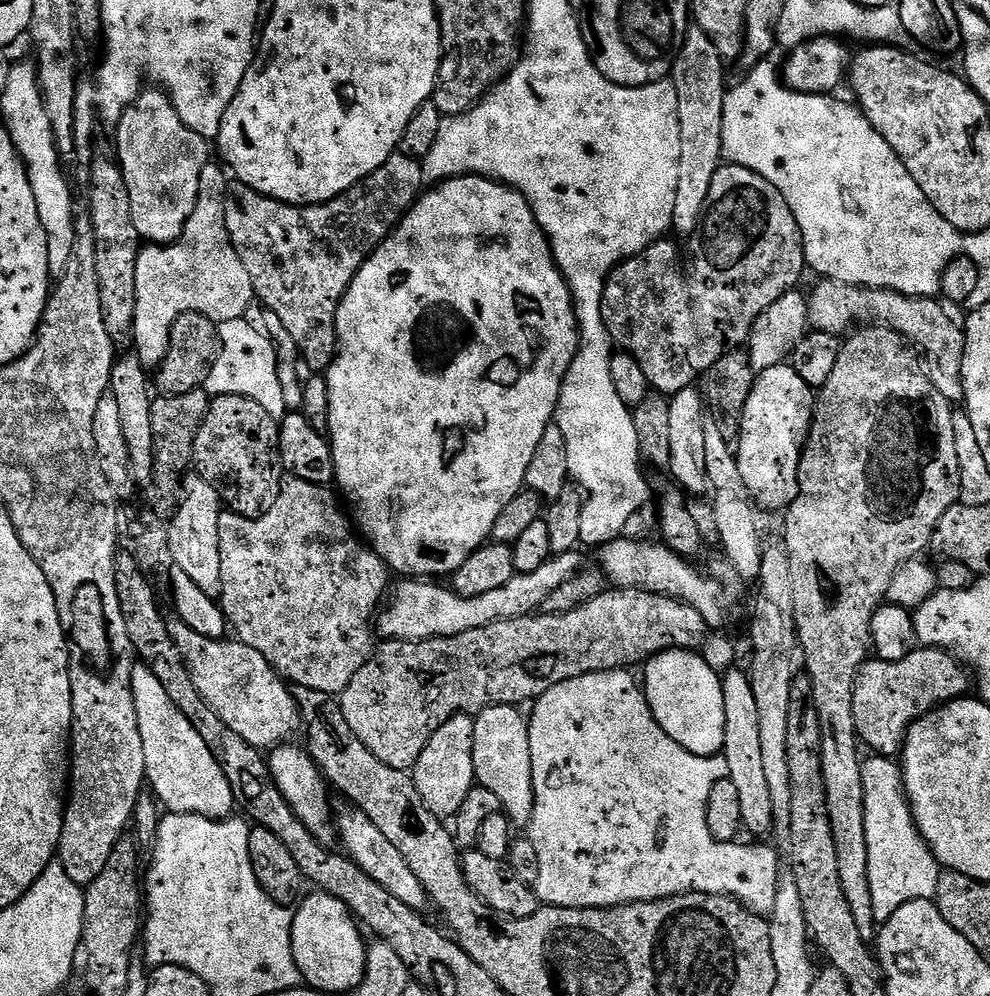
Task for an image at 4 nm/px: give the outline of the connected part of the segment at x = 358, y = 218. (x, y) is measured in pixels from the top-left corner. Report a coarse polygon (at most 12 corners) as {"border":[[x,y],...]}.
{"border":[[393,154],[341,196],[233,179],[226,230],[312,374],[338,306],[425,187]]}

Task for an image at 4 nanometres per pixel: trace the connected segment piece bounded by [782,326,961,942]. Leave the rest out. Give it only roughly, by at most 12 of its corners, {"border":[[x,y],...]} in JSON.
{"border":[[892,328],[818,389],[783,547],[838,878],[869,942],[854,682],[960,498],[953,405]]}

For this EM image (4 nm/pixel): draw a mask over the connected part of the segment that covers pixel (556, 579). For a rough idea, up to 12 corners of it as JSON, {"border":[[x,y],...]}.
{"border":[[553,555],[498,590],[462,597],[404,578],[374,628],[384,640],[466,634],[531,616],[581,571]]}

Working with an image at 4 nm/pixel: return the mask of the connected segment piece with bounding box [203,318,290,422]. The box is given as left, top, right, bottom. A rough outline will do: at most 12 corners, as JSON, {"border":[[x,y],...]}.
{"border":[[247,319],[218,328],[204,391],[250,398],[276,421],[284,397],[278,353]]}

